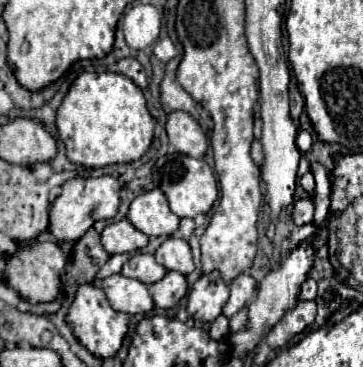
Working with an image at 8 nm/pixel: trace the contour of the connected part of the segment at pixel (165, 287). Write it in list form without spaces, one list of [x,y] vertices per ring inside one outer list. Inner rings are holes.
[[[167,271],[159,283],[149,285],[149,293],[153,297],[155,307],[159,309],[171,309],[179,303],[179,299],[187,293],[187,281],[177,271]]]

